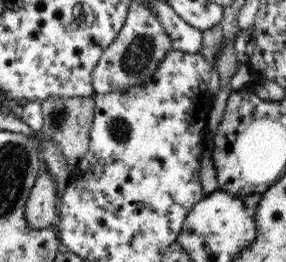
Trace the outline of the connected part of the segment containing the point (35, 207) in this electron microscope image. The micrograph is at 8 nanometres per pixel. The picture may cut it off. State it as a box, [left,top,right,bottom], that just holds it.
[24,170,59,230]

